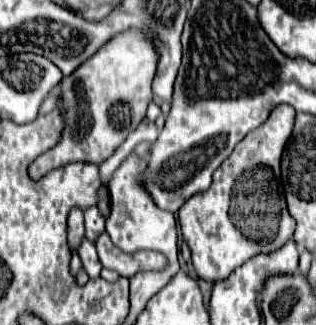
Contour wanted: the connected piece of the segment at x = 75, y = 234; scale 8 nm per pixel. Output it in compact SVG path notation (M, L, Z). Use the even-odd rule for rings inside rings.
M73 207L69 213L69 221L67 221L67 231L69 231L69 247L71 251L77 249L79 241L85 235L85 227L83 227L83 211L79 207Z

